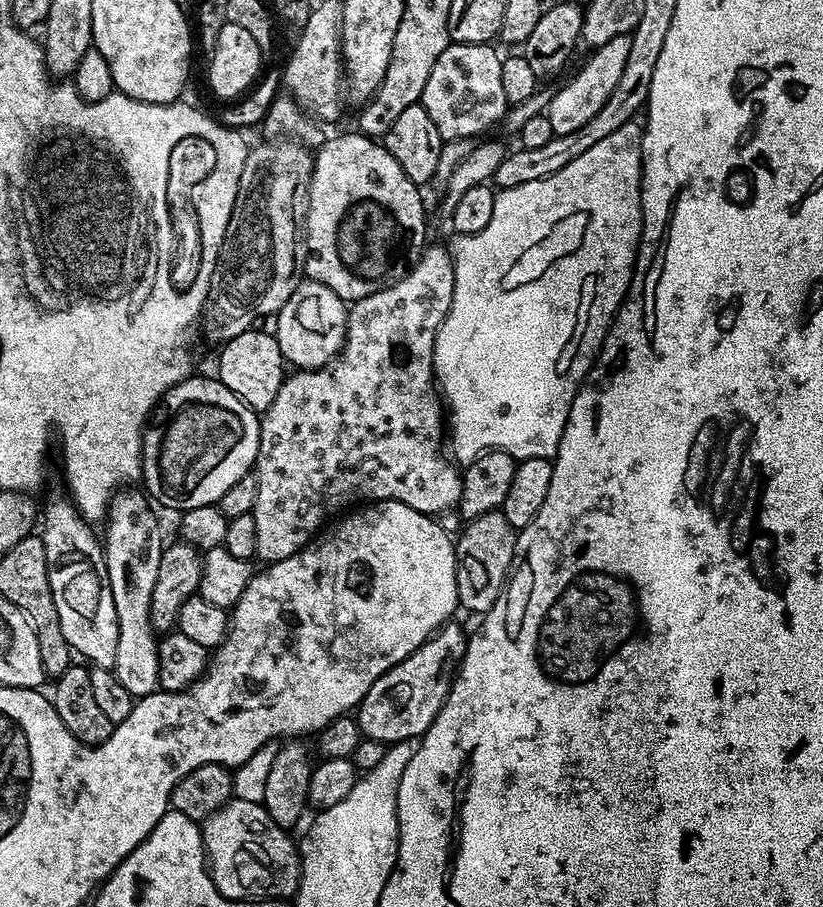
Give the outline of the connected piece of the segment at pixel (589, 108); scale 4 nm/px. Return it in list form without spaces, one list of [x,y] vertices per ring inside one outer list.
[[[630,35],[610,38],[606,46],[595,49],[592,56],[560,89],[551,93],[546,114],[550,118],[550,126],[555,135],[570,134],[570,130],[578,130],[578,126],[586,126],[602,106],[614,94],[614,86],[618,86],[618,78],[622,78],[622,70],[626,70],[626,57],[630,50]]]

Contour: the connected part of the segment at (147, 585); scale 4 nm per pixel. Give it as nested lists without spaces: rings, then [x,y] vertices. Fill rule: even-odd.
[[[120,490],[112,497],[106,517],[108,534],[103,535],[102,543],[106,570],[110,574],[110,590],[114,590],[114,610],[118,610],[118,654],[114,671],[118,682],[130,690],[133,698],[139,698],[157,691],[160,682],[160,646],[158,633],[152,629],[152,599],[154,582],[158,582],[160,553],[166,547],[166,539],[160,533],[160,520],[152,513],[149,497],[143,491],[132,491],[136,490]]]

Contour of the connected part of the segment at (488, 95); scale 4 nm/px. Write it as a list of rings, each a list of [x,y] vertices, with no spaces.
[[[449,43],[448,48],[438,54],[434,70],[430,70],[420,103],[426,114],[430,114],[434,126],[438,126],[438,134],[445,142],[483,137],[487,128],[505,119],[510,105],[502,90],[502,56],[492,47],[491,43]]]

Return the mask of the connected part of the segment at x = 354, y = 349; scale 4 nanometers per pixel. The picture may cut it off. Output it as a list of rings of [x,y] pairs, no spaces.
[[[425,247],[419,260],[408,269],[408,273],[401,280],[370,294],[366,298],[355,301],[348,308],[348,329],[346,330],[344,346],[340,350],[340,355],[331,364],[325,364],[322,368],[296,370],[285,375],[282,386],[278,390],[278,398],[274,398],[271,406],[260,416],[260,449],[254,465],[254,471],[258,478],[258,499],[254,502],[252,517],[254,522],[258,522],[258,550],[256,555],[261,561],[264,559],[264,562],[271,562],[290,558],[290,554],[308,547],[313,537],[337,514],[343,513],[353,506],[363,505],[365,502],[397,500],[414,510],[425,512],[430,517],[453,511],[459,505],[462,498],[462,472],[445,453],[445,457],[440,453],[440,444],[442,448],[446,440],[446,408],[436,387],[436,372],[432,368],[436,332],[440,329],[440,323],[444,321],[450,310],[453,294],[454,266],[452,265],[451,251],[447,247]]]

